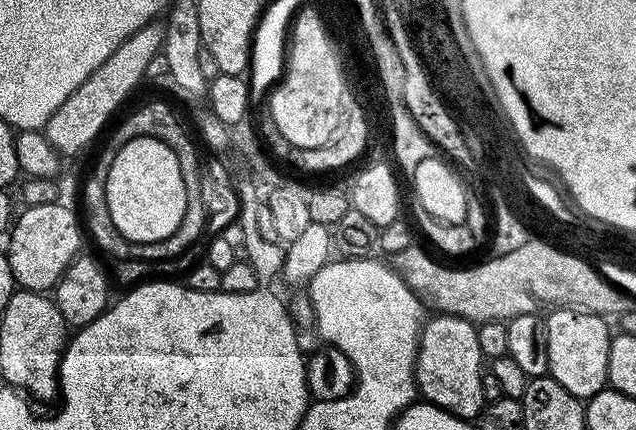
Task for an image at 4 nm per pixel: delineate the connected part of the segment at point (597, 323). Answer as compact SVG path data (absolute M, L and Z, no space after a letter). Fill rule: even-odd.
M555 309L547 314L544 326L546 348L550 351L548 371L570 395L587 399L598 395L608 385L610 343L614 336L608 325L609 322L597 313L585 313L582 309Z

